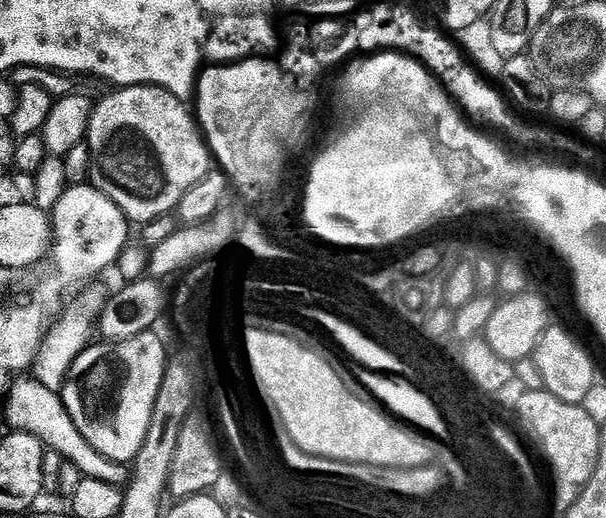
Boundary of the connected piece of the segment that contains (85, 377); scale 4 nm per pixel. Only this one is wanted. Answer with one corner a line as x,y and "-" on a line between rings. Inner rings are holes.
156,331
144,332
137,336
137,350
115,350
115,342
105,348
90,346
80,352
69,365
69,375
65,377
59,395
65,404
65,409
69,415
69,421
79,424
79,434
83,435
85,424
97,424
101,430
113,434
107,436
107,440
119,440
119,458
113,459
114,464
122,466
128,465
137,459
135,446
139,446
139,440
147,436
147,430
151,430
151,418
156,410
159,401
163,396
164,378
167,373
167,345
157,337
-
117,354
127,354
119,356
121,362
117,362
-
111,374
119,374
123,384
117,384
115,400
119,400
115,412
105,412
103,406
107,400
107,380
-
141,428
141,430
137,430

